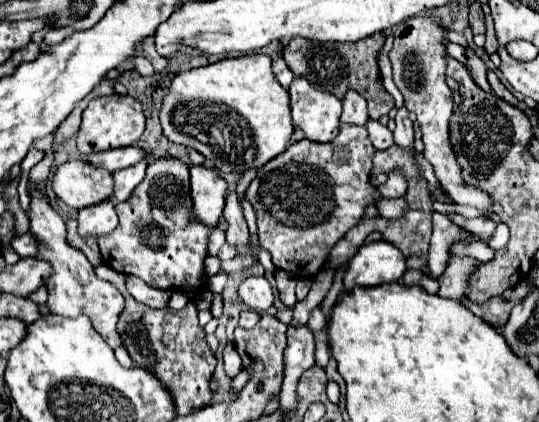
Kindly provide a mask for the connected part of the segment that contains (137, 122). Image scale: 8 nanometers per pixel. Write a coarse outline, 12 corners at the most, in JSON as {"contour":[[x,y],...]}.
{"contour":[[101,96],[83,110],[83,154],[135,144],[145,130],[141,104]]}

